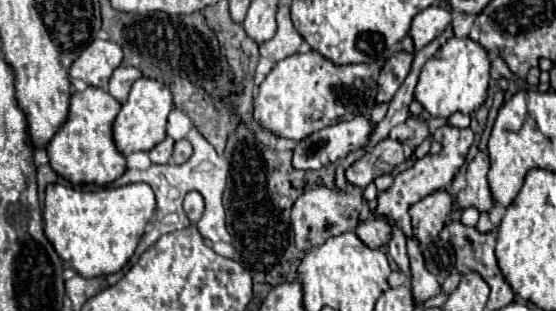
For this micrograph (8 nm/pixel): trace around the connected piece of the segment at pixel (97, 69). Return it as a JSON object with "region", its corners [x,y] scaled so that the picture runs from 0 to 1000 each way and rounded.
{"region":[[[169,129],[126,219],[126,251],[144,251],[158,277],[191,283],[201,232],[219,206],[219,154],[198,129]]]}

